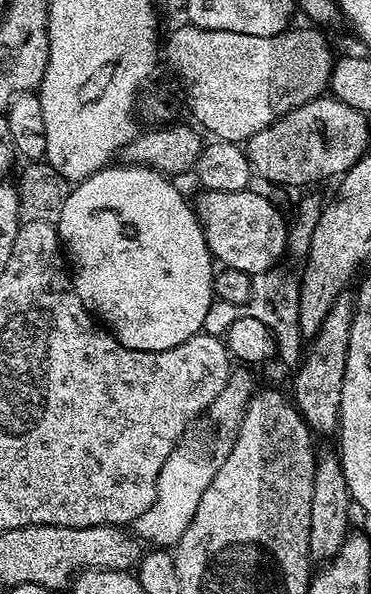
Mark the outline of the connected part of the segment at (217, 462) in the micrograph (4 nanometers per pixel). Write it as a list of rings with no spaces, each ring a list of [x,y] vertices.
[[[236,369],[229,373],[226,386],[208,405],[207,411],[184,431],[175,450],[166,456],[166,464],[162,464],[162,472],[158,472],[154,504],[130,524],[131,533],[141,543],[152,542],[148,544],[156,548],[176,547],[178,540],[182,540],[182,532],[190,528],[190,520],[194,520],[194,512],[198,512],[198,503],[202,501],[206,488],[210,488],[210,480],[214,480],[218,468],[222,468],[226,456],[230,456],[244,409],[258,389],[255,376],[248,371],[251,369]]]

